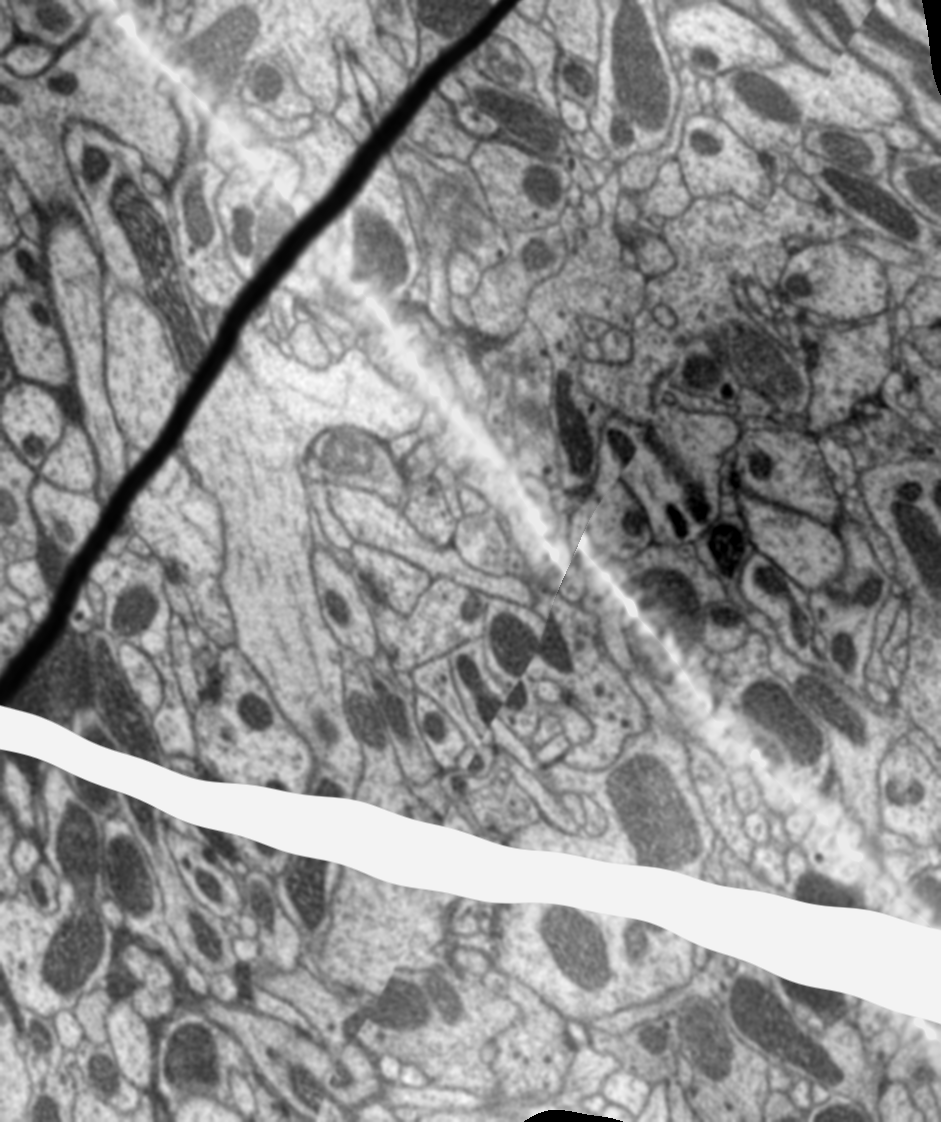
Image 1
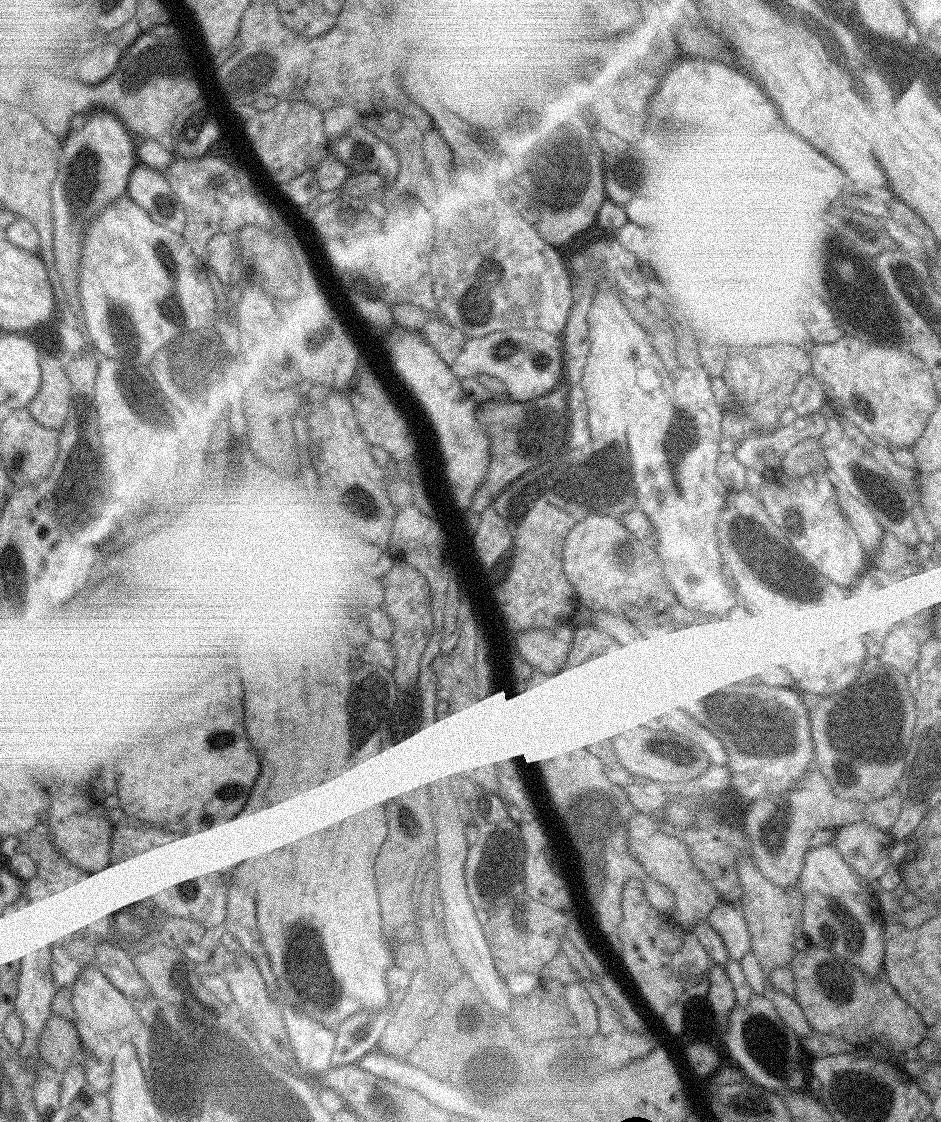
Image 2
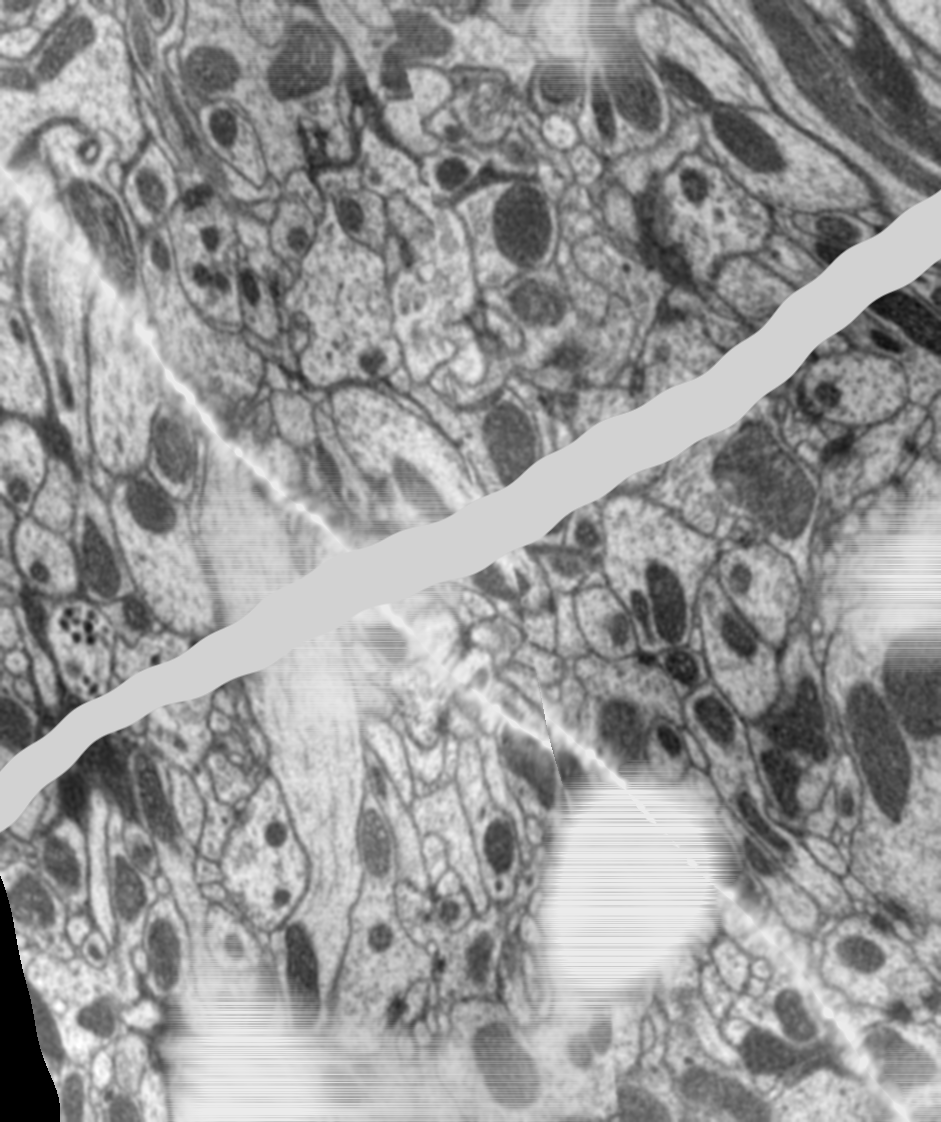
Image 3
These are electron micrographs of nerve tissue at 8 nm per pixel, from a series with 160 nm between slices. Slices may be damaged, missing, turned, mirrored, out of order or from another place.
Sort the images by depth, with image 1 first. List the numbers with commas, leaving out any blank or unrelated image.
1, 3, 2

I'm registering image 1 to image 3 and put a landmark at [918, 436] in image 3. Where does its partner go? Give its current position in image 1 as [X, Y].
[900, 330]

